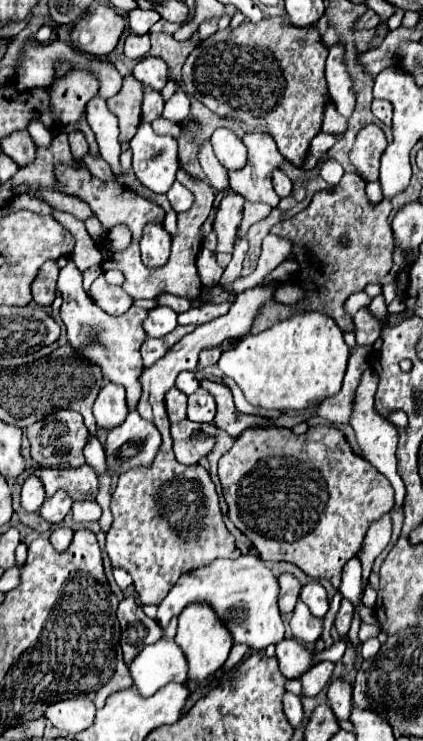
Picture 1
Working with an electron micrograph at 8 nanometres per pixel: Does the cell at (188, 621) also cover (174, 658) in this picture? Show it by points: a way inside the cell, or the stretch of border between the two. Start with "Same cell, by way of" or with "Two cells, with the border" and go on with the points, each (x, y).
Two cells, with the border (174, 639), (175, 642), (181, 647), (181, 650), (183, 650), (183, 652), (186, 654), (189, 665), (189, 681)

